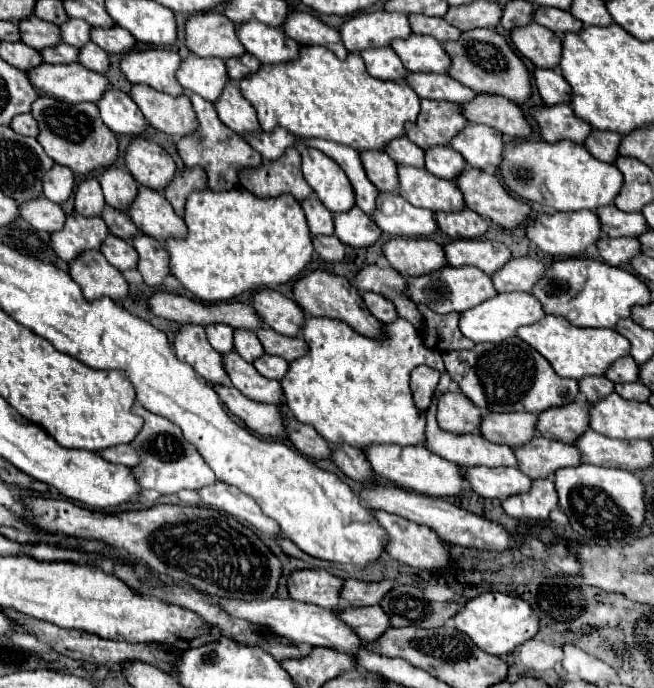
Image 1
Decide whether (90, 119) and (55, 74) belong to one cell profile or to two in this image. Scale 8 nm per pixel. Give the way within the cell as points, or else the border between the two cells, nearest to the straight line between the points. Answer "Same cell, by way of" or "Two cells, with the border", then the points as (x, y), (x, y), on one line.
Two cells, with the border (40, 94), (48, 95), (49, 97), (54, 97), (55, 99), (65, 101), (65, 103), (77, 104), (89, 102), (97, 104)

